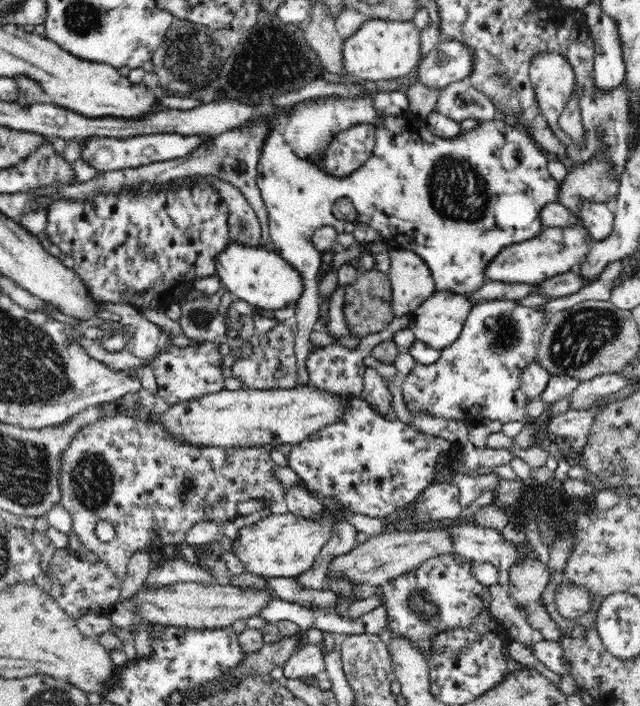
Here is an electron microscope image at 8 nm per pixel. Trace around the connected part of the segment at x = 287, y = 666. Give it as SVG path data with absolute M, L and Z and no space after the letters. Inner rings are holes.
M304 643L282 665L286 678L299 679L316 676L325 670L325 654L319 647Z

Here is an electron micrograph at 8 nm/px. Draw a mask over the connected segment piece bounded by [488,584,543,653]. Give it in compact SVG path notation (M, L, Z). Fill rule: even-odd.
M507 585L488 586L488 593L492 600L492 617L507 628L512 638L533 653L533 644L541 641L543 636L528 624L525 610L509 595Z

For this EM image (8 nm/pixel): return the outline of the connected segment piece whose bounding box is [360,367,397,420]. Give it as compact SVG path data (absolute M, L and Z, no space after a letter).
M367 367L363 376L363 393L360 397L376 412L388 420L397 418L392 406L393 397L387 388L386 379L372 367Z

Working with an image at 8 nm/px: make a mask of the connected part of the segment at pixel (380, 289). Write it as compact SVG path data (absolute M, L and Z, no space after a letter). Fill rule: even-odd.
M377 268L361 271L359 278L345 288L343 314L352 334L361 339L374 332L384 331L395 318L391 297L392 288L388 274Z

